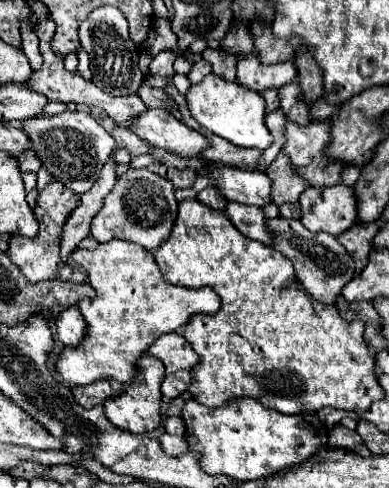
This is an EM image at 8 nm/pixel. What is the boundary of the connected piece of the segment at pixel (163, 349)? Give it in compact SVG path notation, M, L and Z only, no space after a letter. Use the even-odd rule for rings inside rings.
M170 333L170 335L160 335L148 349L146 355L152 355L160 359L166 367L166 375L182 371L182 369L192 369L198 363L198 355L186 343L186 339L180 333Z

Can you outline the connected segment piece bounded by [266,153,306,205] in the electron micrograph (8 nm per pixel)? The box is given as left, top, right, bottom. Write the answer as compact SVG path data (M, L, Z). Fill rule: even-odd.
M282 153L270 163L270 167L266 169L266 175L272 181L270 199L274 205L298 201L298 195L302 193L302 189L306 189L306 183L302 183L302 179L298 179L298 175L292 173L290 163Z

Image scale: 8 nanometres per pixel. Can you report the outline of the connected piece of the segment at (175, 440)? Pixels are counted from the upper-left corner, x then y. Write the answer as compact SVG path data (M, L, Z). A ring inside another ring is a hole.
M164 433L164 435L160 437L160 445L162 445L162 451L164 451L166 455L172 455L172 457L182 455L182 453L188 451L186 439L184 439L184 437L178 437L178 435L168 435L168 433Z

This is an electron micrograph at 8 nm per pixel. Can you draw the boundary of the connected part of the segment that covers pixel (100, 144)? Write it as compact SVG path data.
M64 111L58 115L40 113L24 119L22 129L30 137L30 147L36 151L42 165L74 193L86 193L98 179L112 153L118 149L114 137L106 133L90 113L82 111Z

